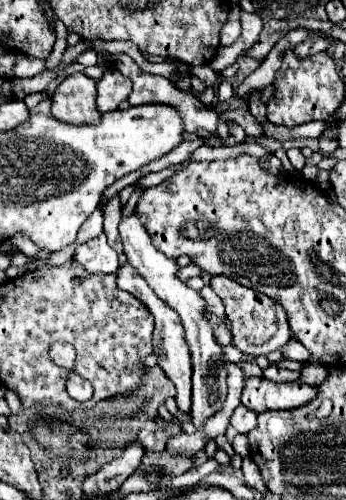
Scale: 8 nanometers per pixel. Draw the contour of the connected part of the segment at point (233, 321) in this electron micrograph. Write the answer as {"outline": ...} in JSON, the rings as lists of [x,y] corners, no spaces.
{"outline":[[[212,277],[210,287],[214,289],[216,295],[220,295],[220,299],[224,301],[226,307],[226,319],[230,321],[230,329],[232,329],[232,337],[234,337],[234,345],[248,353],[248,355],[268,355],[270,351],[276,351],[280,347],[286,345],[288,339],[292,339],[292,331],[288,325],[288,317],[284,307],[266,297],[264,293],[252,291],[228,277]]]}

